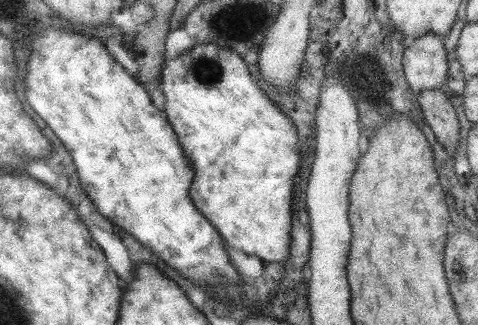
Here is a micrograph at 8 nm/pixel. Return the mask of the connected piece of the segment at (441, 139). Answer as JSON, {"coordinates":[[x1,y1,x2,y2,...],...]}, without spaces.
{"coordinates":[[440,89,421,91,418,94,418,102,436,141,453,157,459,143,459,124,453,105]]}

